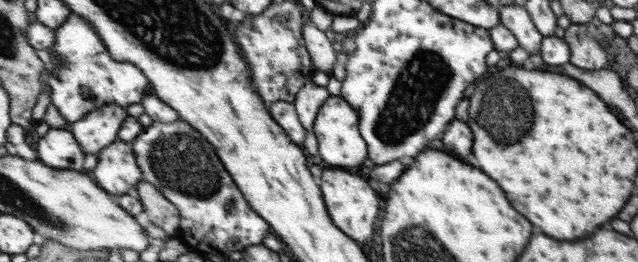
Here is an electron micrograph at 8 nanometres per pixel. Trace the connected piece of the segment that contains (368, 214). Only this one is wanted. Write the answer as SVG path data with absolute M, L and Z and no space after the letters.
M322 171L320 189L331 221L354 241L366 243L370 239L370 233L376 227L374 221L378 217L378 197L366 185L366 181L346 171Z

